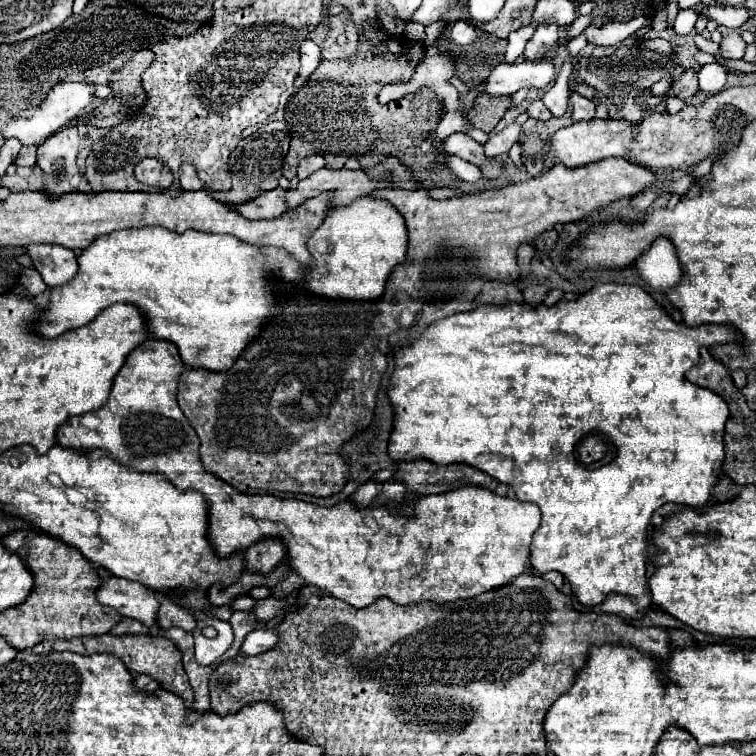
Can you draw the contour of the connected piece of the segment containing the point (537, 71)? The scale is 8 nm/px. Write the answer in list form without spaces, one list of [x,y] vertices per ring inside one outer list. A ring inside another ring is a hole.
[[[523,60],[515,64],[499,64],[491,70],[485,92],[511,96],[521,88],[547,88],[555,80],[555,74],[557,70],[553,60]]]

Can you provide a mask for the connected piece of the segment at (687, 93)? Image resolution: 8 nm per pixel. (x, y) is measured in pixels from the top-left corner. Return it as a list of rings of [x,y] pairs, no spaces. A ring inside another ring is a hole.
[[[687,70],[687,72],[683,72],[683,74],[675,80],[675,84],[673,84],[673,88],[669,90],[667,96],[677,96],[677,98],[685,100],[685,98],[695,96],[697,92],[699,92],[699,86],[697,86],[697,72]]]

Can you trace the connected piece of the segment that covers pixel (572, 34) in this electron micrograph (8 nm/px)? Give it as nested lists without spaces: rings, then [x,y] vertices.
[[[579,16],[579,18],[571,24],[571,28],[567,30],[567,40],[577,38],[577,36],[591,24],[591,20],[593,20],[593,16]]]

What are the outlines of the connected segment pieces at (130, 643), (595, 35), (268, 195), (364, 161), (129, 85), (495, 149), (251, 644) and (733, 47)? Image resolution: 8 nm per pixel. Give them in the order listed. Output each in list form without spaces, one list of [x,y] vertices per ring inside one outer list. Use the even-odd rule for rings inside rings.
[[[101,634],[101,636],[87,636],[87,638],[71,638],[71,640],[53,640],[53,650],[57,652],[77,652],[77,654],[115,654],[119,656],[129,672],[135,674],[161,674],[161,670],[171,670],[173,674],[183,674],[181,668],[181,652],[169,642],[167,638],[153,638],[153,636],[113,636],[113,634]]]
[[[639,16],[629,22],[607,22],[601,28],[589,26],[585,34],[587,34],[587,40],[595,46],[615,46],[615,44],[621,44],[627,36],[641,30],[643,26],[651,26],[651,20],[645,16]]]
[[[275,188],[269,192],[263,192],[261,196],[257,196],[251,202],[245,204],[225,204],[227,208],[239,212],[241,216],[249,218],[249,220],[261,220],[261,218],[275,218],[287,212],[285,206],[285,190]]]
[[[405,34],[399,38],[399,44],[401,54],[393,54],[385,48],[371,48],[359,36],[357,50],[349,60],[323,60],[305,84],[297,88],[285,108],[291,132],[291,148],[283,164],[285,178],[291,180],[297,176],[297,166],[305,156],[321,154],[327,160],[327,168],[339,168],[339,160],[333,160],[333,156],[355,156],[361,162],[361,170],[373,168],[385,156],[395,156],[411,170],[415,180],[437,178],[445,184],[459,182],[453,170],[443,166],[444,159],[438,161],[443,155],[442,141],[436,141],[433,129],[442,117],[443,106],[433,90],[424,88],[393,104],[377,104],[377,92],[385,84],[407,80],[423,60],[425,44],[413,42]]]
[[[137,50],[121,68],[109,76],[109,86],[113,96],[103,100],[99,108],[81,118],[83,124],[95,128],[109,128],[127,118],[131,110],[137,110],[145,102],[145,92],[141,88],[141,72],[153,62],[153,52]]]
[[[513,123],[497,134],[491,134],[484,145],[486,156],[494,158],[507,153],[513,144],[519,141],[521,126]]]
[[[257,628],[245,638],[241,652],[249,654],[249,656],[251,654],[261,654],[261,652],[273,648],[277,642],[279,642],[279,636],[277,636],[275,630],[271,630],[271,628]]]
[[[729,32],[727,36],[723,36],[721,44],[719,44],[719,54],[715,56],[717,64],[725,64],[727,60],[739,60],[745,54],[745,42],[739,36],[739,32]]]

